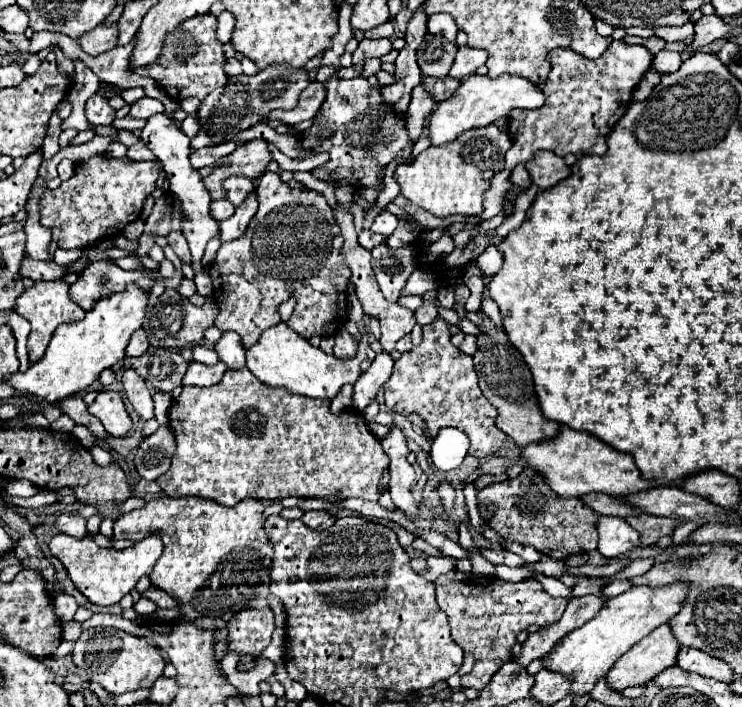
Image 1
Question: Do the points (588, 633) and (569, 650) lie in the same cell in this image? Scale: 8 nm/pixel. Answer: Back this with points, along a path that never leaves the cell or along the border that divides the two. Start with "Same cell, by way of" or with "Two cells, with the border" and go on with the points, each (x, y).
Same cell, by way of (569, 649)

